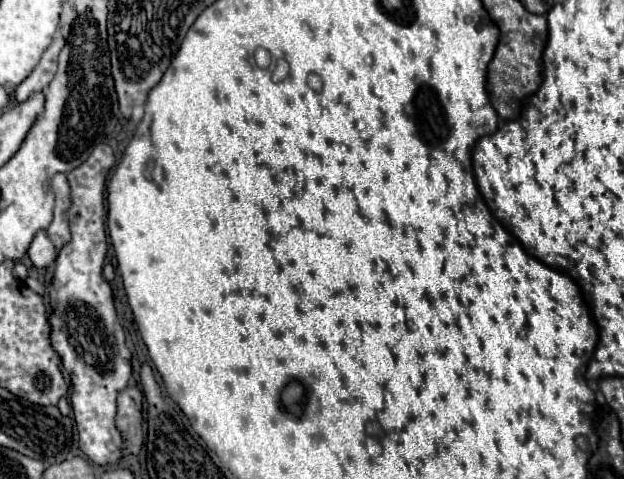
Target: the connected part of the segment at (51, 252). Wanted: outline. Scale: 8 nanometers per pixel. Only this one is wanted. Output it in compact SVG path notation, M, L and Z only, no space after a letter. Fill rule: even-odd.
M39 230L35 234L35 238L33 238L27 254L29 254L33 266L37 266L37 268L47 268L57 258L57 250L51 244L51 240L49 240L49 236L47 236L45 230Z

